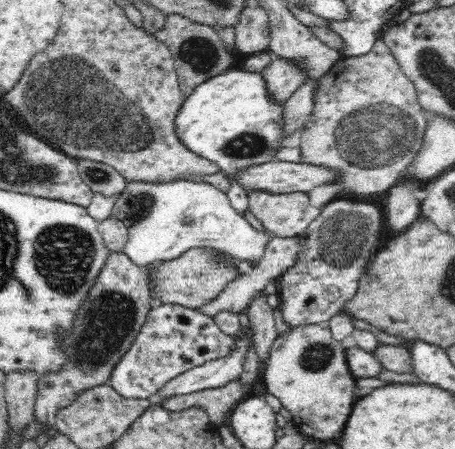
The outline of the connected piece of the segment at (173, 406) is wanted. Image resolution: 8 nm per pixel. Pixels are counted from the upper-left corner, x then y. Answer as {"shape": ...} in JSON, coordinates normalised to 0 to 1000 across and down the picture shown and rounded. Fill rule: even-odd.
{"shape":[[[523,846],[481,864],[448,866],[400,880],[374,880],[352,893],[352,902],[374,915],[400,915],[413,906],[446,906],[462,938],[479,951],[490,947],[492,924],[508,918],[519,900],[552,878],[552,862],[532,864]]]}

